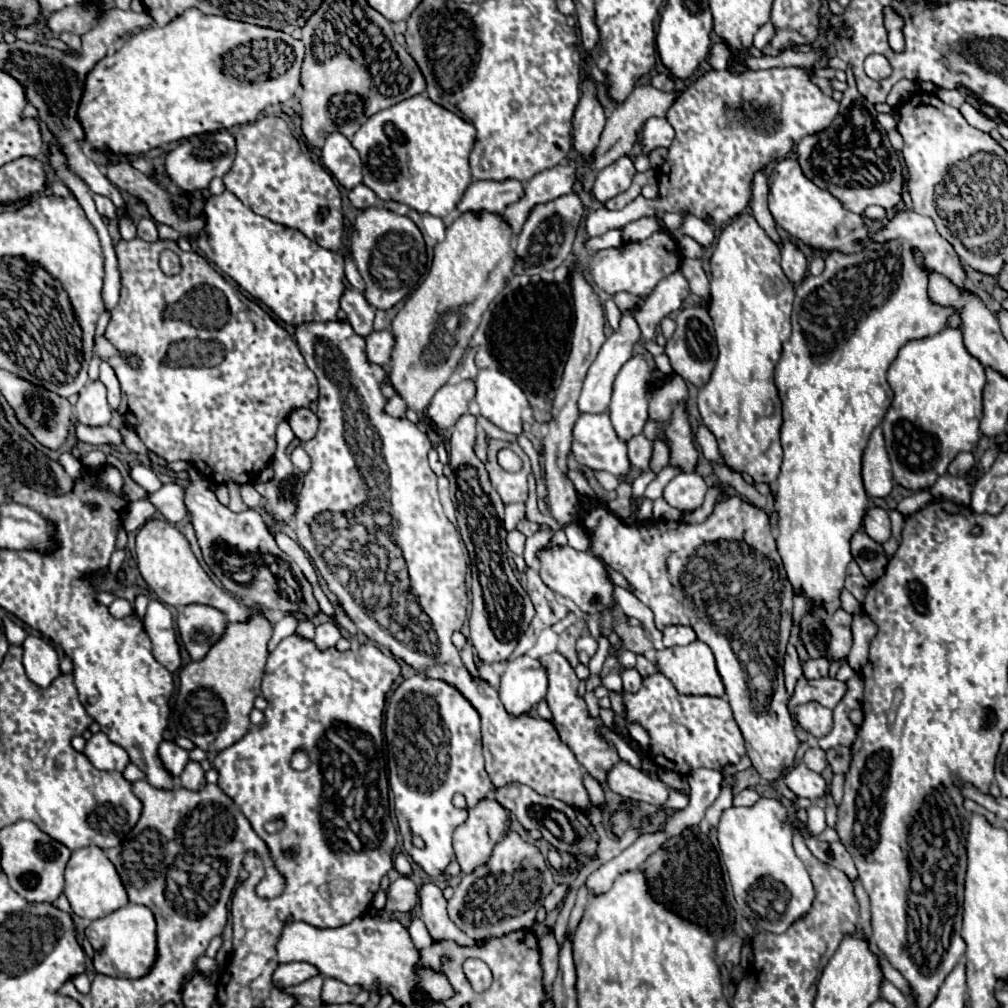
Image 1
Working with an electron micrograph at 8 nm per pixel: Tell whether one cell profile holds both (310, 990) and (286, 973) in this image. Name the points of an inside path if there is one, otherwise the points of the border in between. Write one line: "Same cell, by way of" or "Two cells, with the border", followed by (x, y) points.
Two cells, with the border (283, 990), (288, 986), (301, 984), (319, 973)

